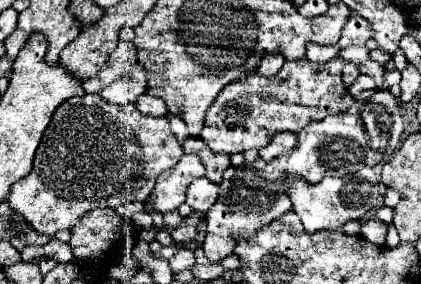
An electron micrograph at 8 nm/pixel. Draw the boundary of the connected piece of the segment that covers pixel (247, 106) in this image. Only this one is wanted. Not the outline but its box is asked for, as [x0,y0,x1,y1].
[200,59,354,155]

